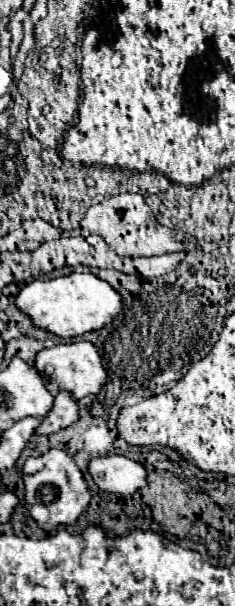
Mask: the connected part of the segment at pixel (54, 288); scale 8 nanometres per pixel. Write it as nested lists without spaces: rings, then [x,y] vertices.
[[[70,273],[56,279],[32,281],[16,297],[16,305],[36,327],[42,327],[58,337],[74,337],[110,325],[122,311],[122,295],[104,279],[92,273]]]

